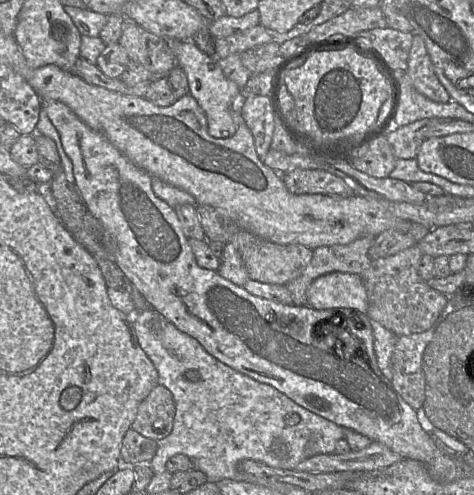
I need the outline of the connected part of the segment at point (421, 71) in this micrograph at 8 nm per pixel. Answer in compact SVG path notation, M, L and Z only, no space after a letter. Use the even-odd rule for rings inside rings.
M416 34L408 55L407 75L415 89L432 101L447 103L451 97L434 72L423 38Z

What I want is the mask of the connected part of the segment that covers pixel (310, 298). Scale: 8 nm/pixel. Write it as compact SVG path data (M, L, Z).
M332 272L316 278L307 289L307 304L314 309L368 311L368 297L360 275Z

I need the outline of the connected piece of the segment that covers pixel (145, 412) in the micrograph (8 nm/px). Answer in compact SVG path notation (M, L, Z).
M157 384L140 403L131 428L156 441L167 437L173 428L175 404L171 392Z

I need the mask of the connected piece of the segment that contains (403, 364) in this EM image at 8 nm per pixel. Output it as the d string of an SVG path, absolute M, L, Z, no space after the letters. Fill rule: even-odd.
M370 318L370 324L378 367L388 380L392 379L393 369L405 373L422 370L423 353L435 327L422 333L397 337L374 319Z

